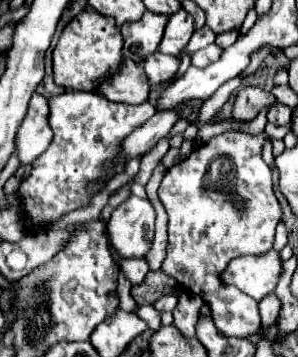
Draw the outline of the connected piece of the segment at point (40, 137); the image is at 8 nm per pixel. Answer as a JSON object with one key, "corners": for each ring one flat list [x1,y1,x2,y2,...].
{"corners":[[34,94,28,104,28,112,18,128,16,146,18,146,18,156,22,164,34,162,52,142,52,130,46,122,46,114,48,114,46,98,40,94]]}

